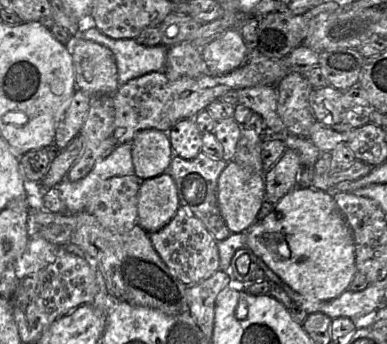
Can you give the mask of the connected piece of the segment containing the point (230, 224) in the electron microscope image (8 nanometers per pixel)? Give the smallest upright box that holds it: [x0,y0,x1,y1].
[218,160,265,233]

